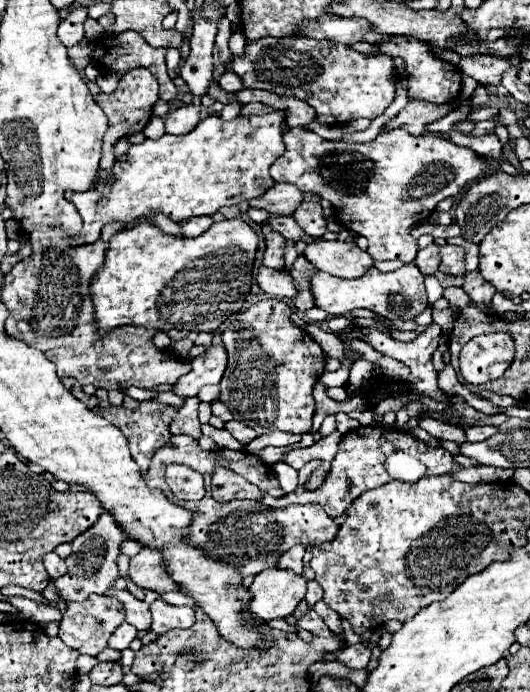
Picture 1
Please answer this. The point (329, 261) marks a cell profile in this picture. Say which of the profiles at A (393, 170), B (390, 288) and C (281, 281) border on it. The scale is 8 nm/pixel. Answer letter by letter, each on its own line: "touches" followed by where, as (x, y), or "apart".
A: touches (370, 255)
B: touches (343, 277)
C: apart

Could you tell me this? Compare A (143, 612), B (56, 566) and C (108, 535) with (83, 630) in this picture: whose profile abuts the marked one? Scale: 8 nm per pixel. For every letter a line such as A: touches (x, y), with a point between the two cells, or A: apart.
A: touches (120, 603)
B: apart
C: touches (87, 597)

